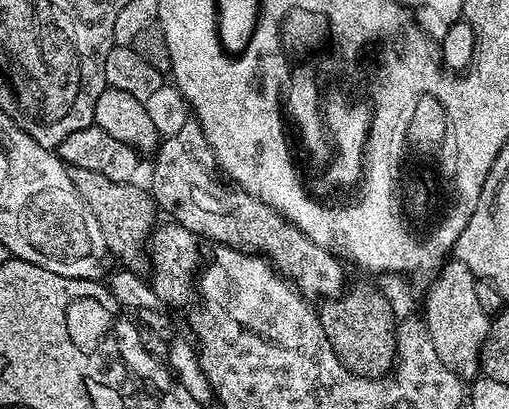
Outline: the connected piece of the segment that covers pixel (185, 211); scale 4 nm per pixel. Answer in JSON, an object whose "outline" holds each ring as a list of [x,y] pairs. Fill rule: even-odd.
{"outline":[[[191,118],[180,129],[180,134],[165,137],[159,143],[154,158],[154,173],[150,176],[148,191],[154,197],[155,205],[161,211],[163,208],[171,221],[183,224],[199,238],[207,236],[215,240],[215,245],[269,258],[278,271],[307,298],[325,302],[342,295],[348,279],[339,257],[332,255],[324,246],[316,246],[307,233],[270,204],[260,202],[247,192],[218,184],[214,152],[197,120]],[[194,188],[203,188],[206,196],[194,196]]]}

